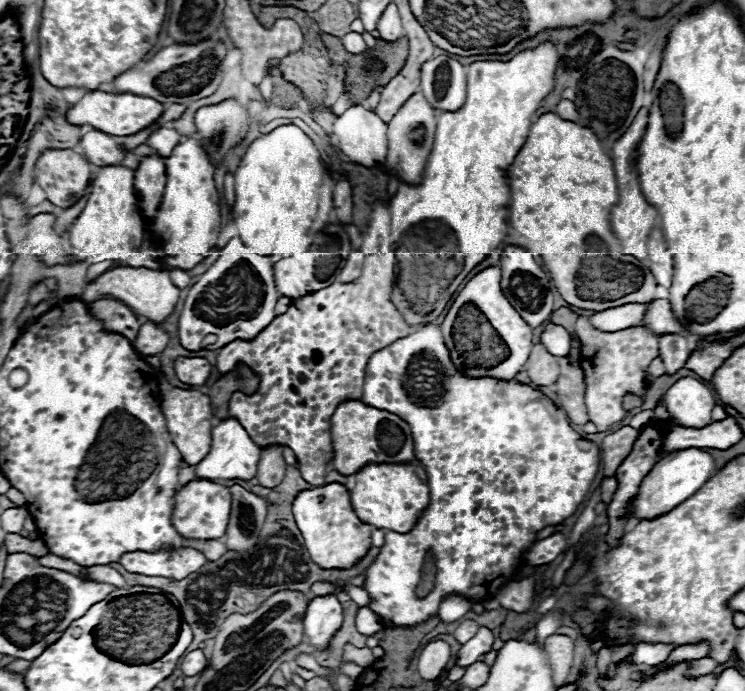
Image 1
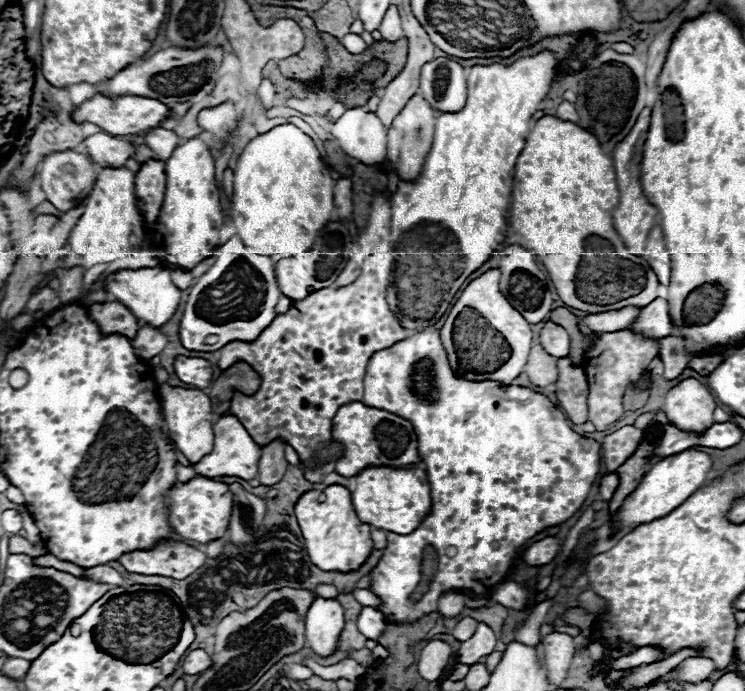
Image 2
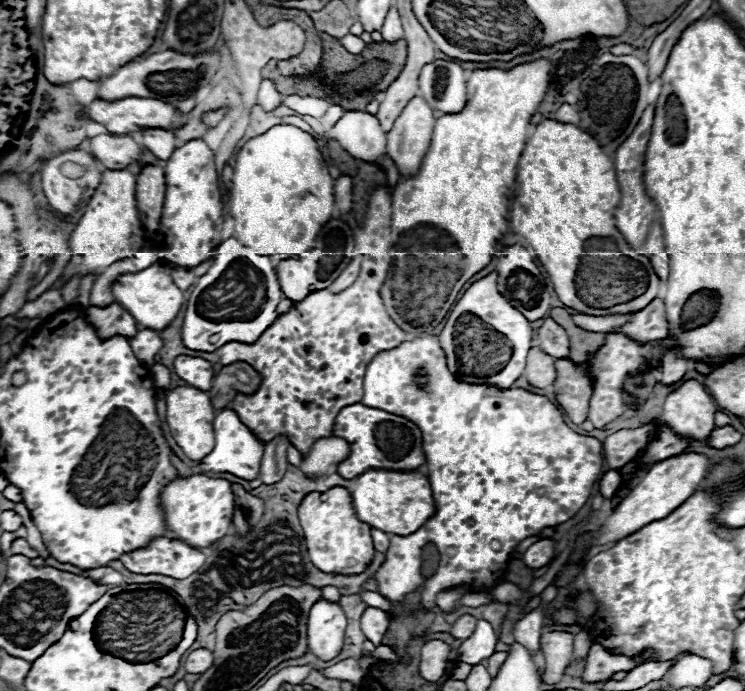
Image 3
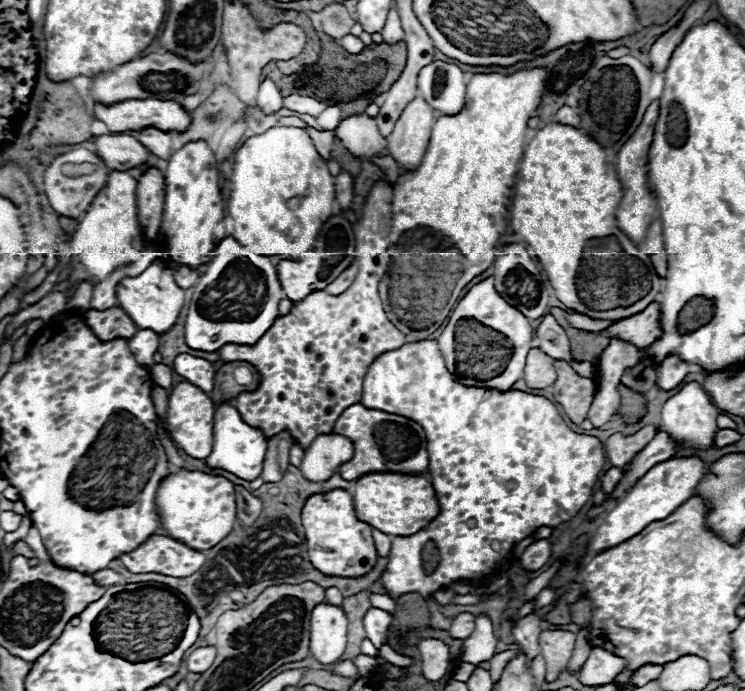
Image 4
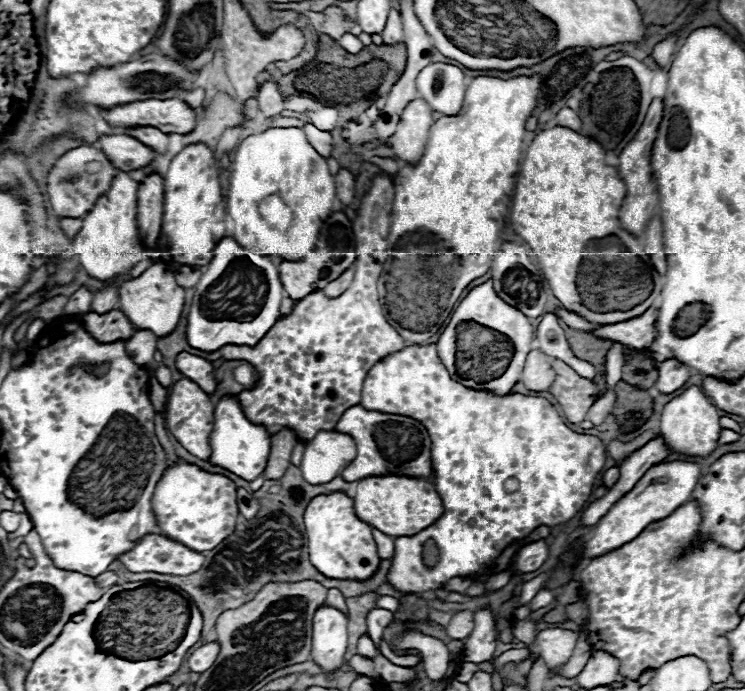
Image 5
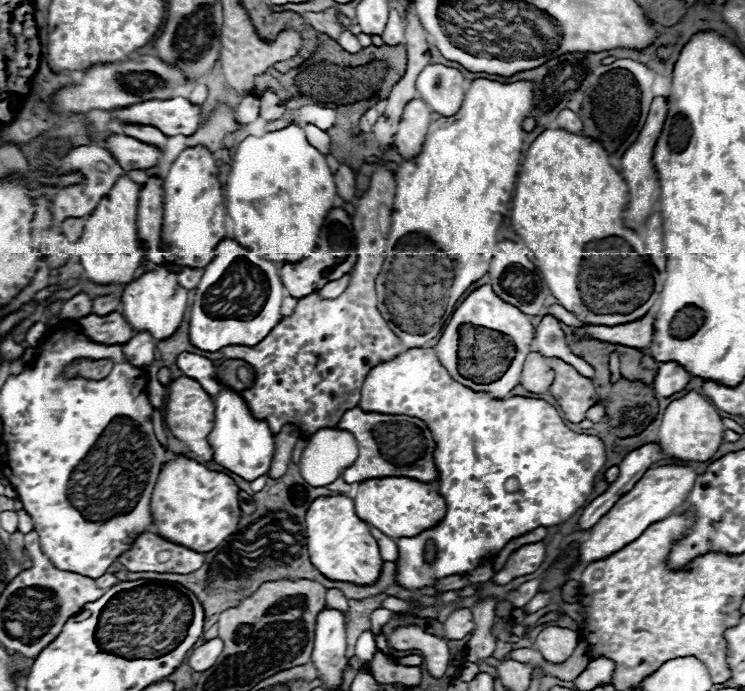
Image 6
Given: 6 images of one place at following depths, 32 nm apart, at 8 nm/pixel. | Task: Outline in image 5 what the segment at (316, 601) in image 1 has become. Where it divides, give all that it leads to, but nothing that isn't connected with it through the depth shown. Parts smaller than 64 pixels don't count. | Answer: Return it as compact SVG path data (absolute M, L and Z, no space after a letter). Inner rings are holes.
M322 606L314 614L312 660L326 674L334 674L346 662L346 624L346 614L330 606Z

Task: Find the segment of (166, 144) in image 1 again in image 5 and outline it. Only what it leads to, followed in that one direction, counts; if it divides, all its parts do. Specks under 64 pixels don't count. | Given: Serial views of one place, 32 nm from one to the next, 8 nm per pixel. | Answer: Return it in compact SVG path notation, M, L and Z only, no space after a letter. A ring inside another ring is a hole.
M138 126L138 128L126 128L124 130L128 136L136 136L136 140L140 140L142 144L148 144L150 148L154 148L158 154L164 154L168 148L168 140L170 136L160 132L158 128L152 126Z

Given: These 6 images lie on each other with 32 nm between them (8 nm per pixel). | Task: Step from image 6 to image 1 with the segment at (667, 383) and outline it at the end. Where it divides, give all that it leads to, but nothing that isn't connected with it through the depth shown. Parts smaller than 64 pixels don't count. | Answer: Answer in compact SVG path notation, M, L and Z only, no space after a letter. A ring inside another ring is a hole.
M666 334L658 338L660 344L660 358L666 366L666 374L676 374L680 368L684 368L688 356L690 356L690 344L680 334Z

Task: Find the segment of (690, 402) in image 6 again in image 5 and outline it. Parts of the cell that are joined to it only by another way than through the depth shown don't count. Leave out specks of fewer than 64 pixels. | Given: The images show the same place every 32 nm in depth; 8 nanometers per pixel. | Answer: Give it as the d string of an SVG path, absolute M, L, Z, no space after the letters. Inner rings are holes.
M696 386L686 388L680 396L672 398L664 406L660 434L672 454L678 454L682 458L706 458L718 448L720 432L722 432L722 426L720 426L718 408Z

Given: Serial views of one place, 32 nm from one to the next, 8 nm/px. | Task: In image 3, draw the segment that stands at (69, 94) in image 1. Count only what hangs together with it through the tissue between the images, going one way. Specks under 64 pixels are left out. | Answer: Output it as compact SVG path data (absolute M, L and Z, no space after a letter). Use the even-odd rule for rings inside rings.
M79 79L70 84L72 94L76 98L76 102L80 102L82 106L84 102L92 101L96 97L96 83L87 79Z

